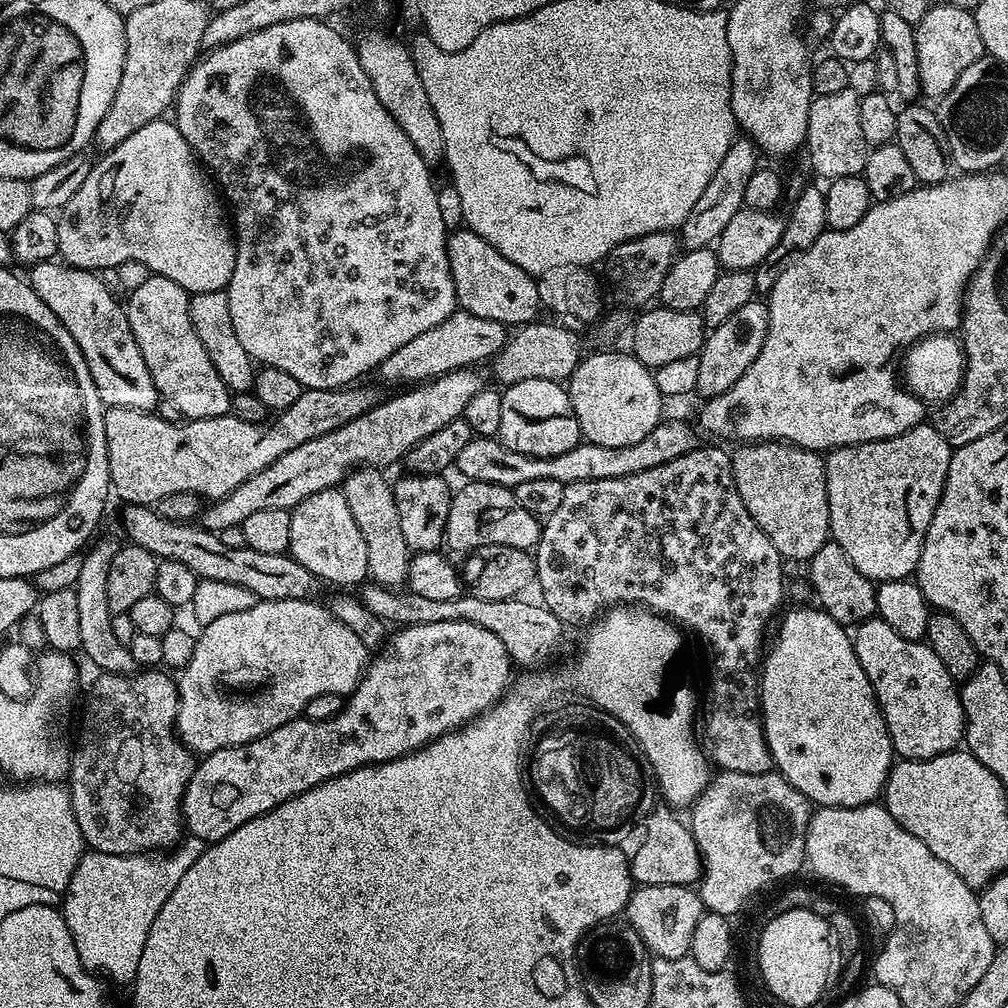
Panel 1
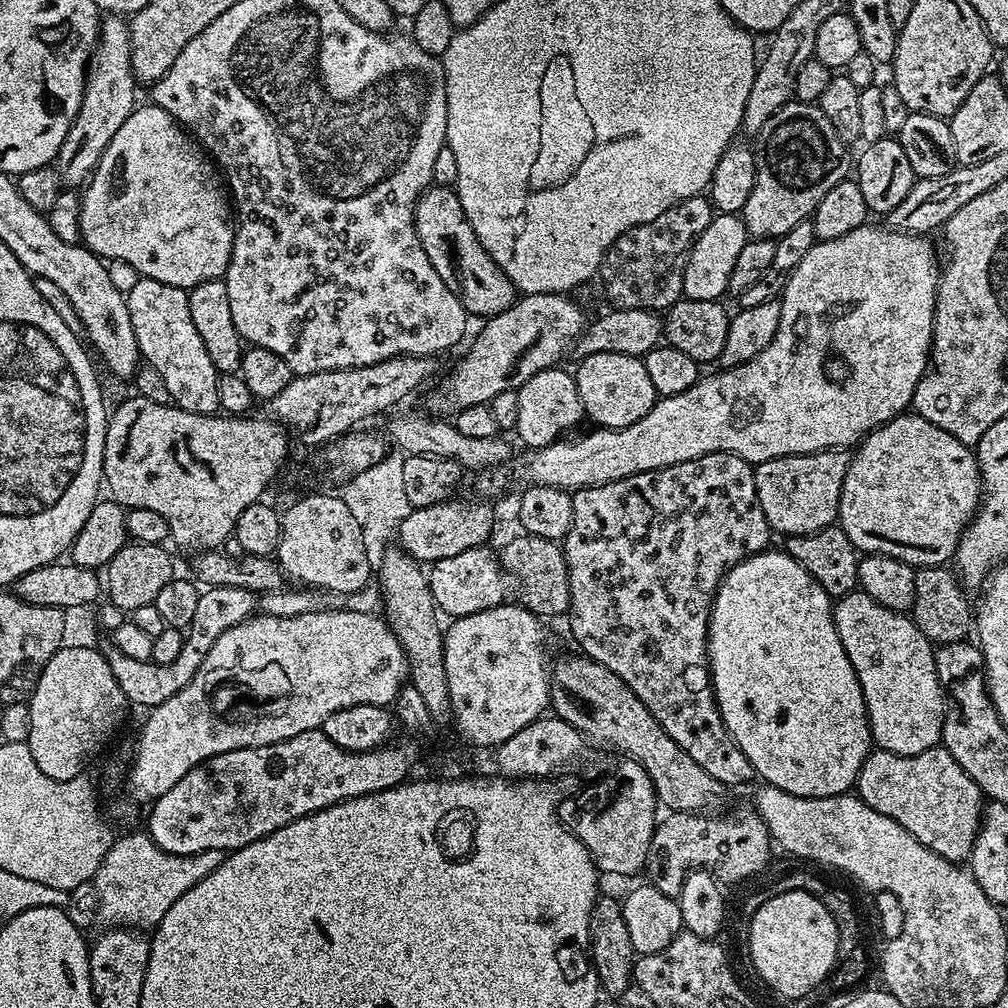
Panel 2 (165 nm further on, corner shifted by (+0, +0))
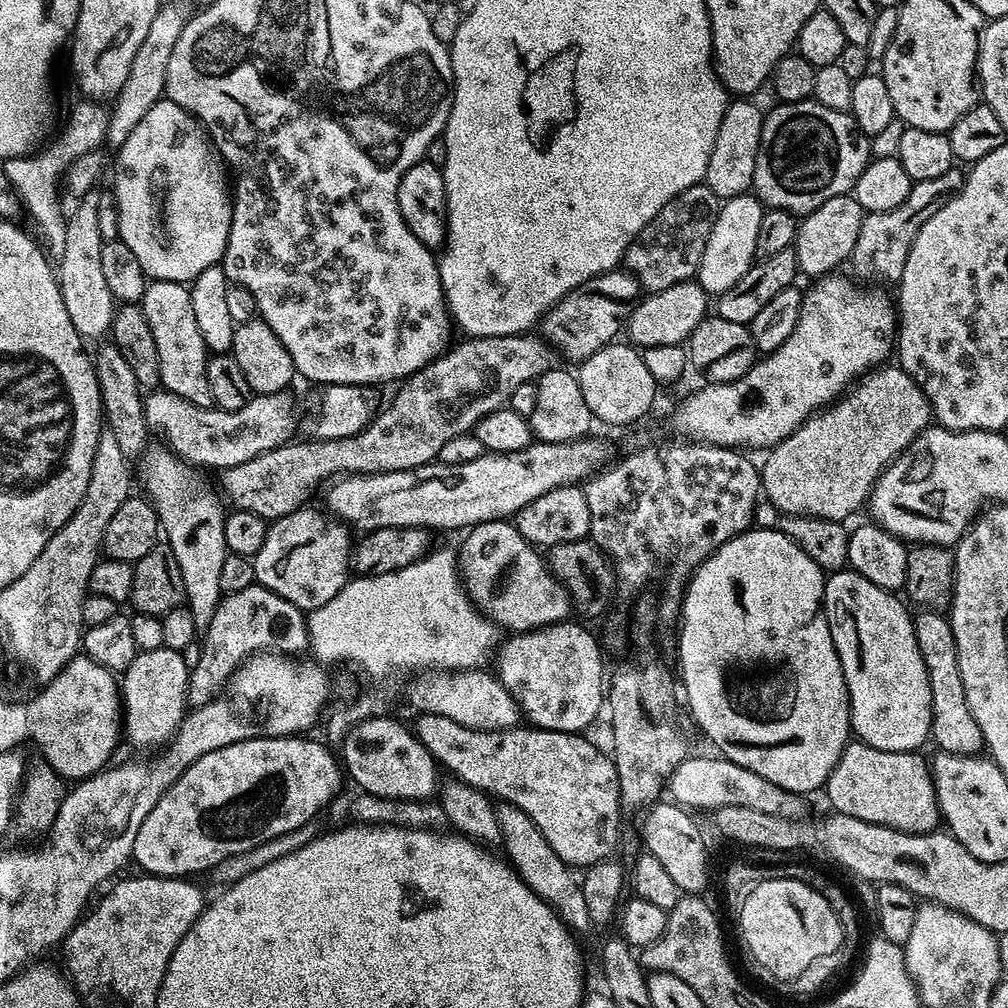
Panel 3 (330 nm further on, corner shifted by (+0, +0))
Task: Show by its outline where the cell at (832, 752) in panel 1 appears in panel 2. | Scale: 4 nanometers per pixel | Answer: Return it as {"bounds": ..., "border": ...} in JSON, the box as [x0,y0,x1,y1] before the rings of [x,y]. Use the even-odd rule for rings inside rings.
{"bounds":[708,550,874,796],"border":[[[765,550],[756,556],[747,556],[742,562],[735,564],[724,575],[724,580],[712,597],[712,615],[708,617],[708,671],[712,673],[716,705],[722,714],[726,730],[732,735],[742,754],[746,754],[753,773],[757,777],[761,776],[759,779],[763,783],[778,786],[795,796],[842,796],[853,791],[858,774],[874,748],[862,686],[858,682],[858,674],[854,674],[854,666],[850,666],[850,658],[842,646],[842,638],[838,638],[838,630],[832,617],[833,597],[828,596],[826,590],[822,590],[814,577],[793,556],[789,556],[787,551],[772,551]]]}

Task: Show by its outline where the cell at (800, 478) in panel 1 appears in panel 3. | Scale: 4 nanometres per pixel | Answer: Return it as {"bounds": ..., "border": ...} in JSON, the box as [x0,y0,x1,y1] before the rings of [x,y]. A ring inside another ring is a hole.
{"bounds":[760,366,934,522],"border":[[[881,366],[872,369],[871,372],[861,376],[855,384],[851,385],[845,391],[844,395],[838,400],[833,400],[827,408],[820,409],[819,412],[808,417],[802,422],[802,426],[798,426],[798,430],[794,430],[794,434],[790,434],[782,442],[772,445],[768,456],[762,463],[760,468],[760,487],[762,489],[763,499],[769,500],[774,507],[777,508],[777,513],[785,516],[817,516],[818,518],[826,518],[827,520],[839,520],[841,522],[847,521],[847,516],[852,516],[861,507],[862,509],[868,503],[868,497],[872,494],[872,488],[889,464],[898,456],[903,456],[908,451],[908,447],[919,438],[919,436],[926,431],[933,423],[934,417],[932,414],[932,407],[928,404],[926,394],[922,394],[922,390],[918,386],[918,382],[914,382],[914,378],[910,378],[910,374],[906,374],[904,369],[899,366]]]}

